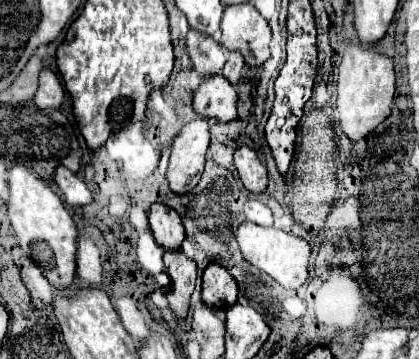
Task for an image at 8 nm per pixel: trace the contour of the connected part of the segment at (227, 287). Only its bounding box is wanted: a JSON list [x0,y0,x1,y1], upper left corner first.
[202,264,238,308]

